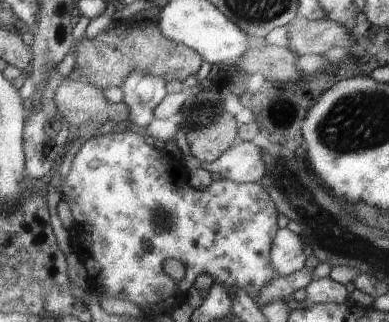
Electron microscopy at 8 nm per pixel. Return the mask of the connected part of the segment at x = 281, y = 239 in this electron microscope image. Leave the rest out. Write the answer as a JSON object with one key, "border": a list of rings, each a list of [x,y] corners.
{"border":[[[286,227],[278,231],[271,255],[274,269],[276,273],[280,273],[280,276],[300,271],[306,265],[309,254],[301,234],[293,233]]]}

